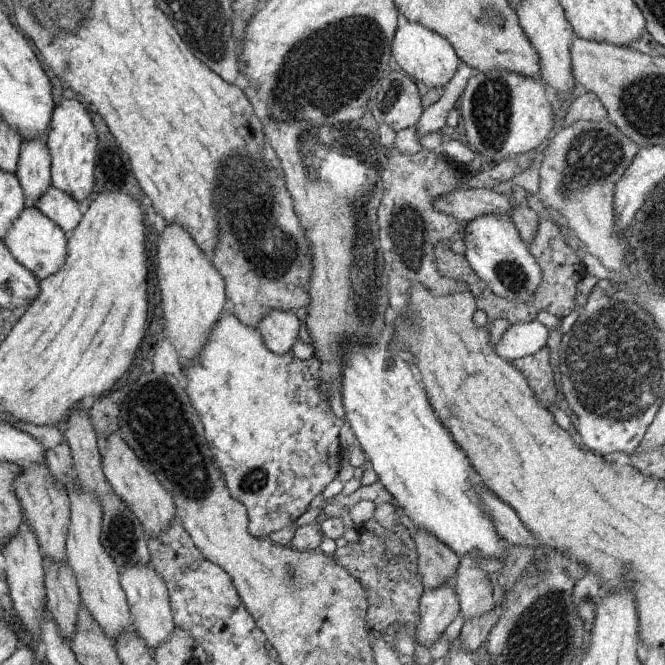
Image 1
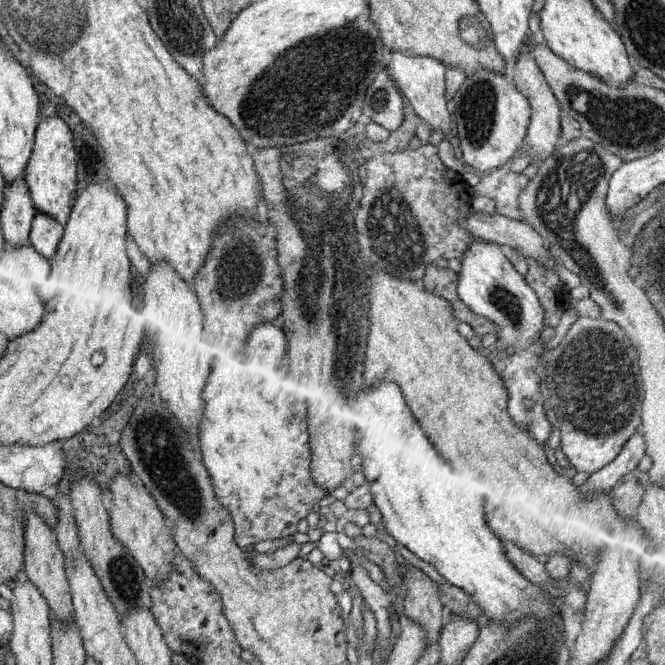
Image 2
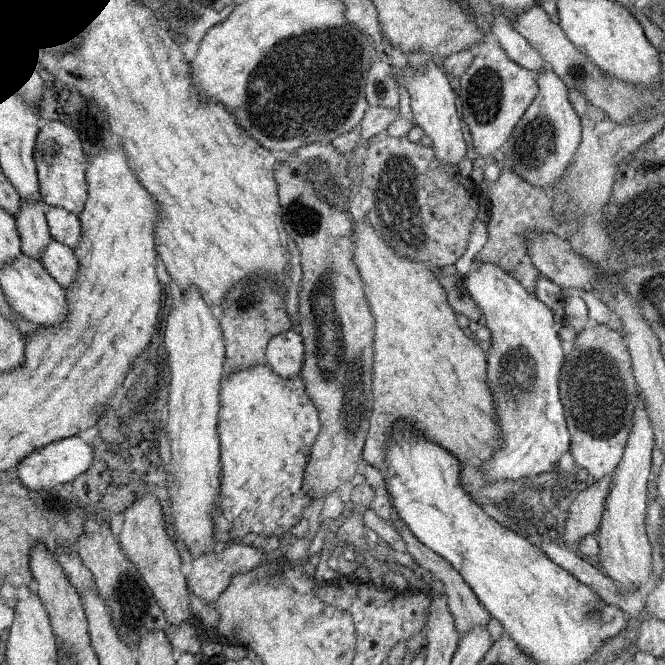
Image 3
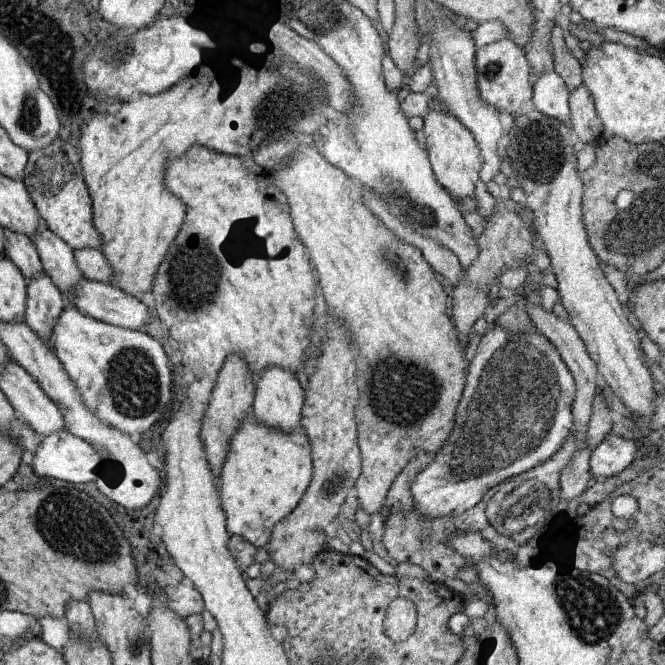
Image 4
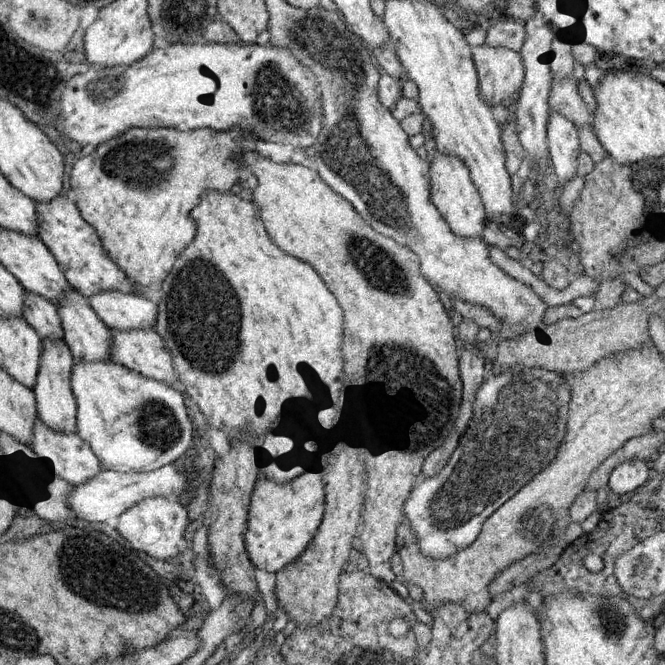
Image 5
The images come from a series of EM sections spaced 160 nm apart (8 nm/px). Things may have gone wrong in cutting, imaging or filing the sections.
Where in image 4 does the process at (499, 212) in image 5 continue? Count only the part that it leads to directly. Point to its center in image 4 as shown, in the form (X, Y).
(453, 53)

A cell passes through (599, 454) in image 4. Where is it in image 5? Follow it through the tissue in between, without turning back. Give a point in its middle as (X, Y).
(630, 477)

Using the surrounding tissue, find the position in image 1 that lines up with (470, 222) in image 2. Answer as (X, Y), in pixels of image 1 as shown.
(481, 211)

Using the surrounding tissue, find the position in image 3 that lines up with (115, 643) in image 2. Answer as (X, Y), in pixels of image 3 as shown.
(118, 630)

